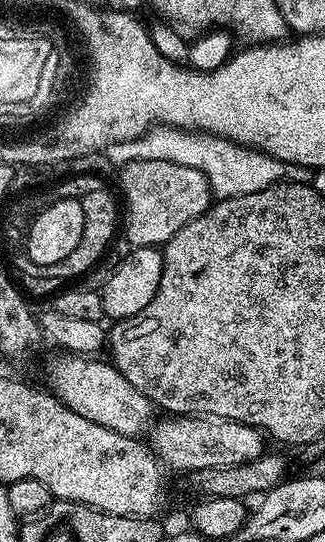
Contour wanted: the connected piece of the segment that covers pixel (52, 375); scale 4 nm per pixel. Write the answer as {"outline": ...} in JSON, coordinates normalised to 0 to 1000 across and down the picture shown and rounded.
{"outline":[[[222,649],[191,657],[166,661],[148,673],[151,716],[191,745],[215,751],[215,758],[252,766],[252,773],[277,773],[277,780],[302,780],[302,788],[363,795],[363,803],[431,810],[465,793],[474,782],[468,740],[437,729],[437,721],[425,721],[425,714],[412,714],[354,673]]]}

